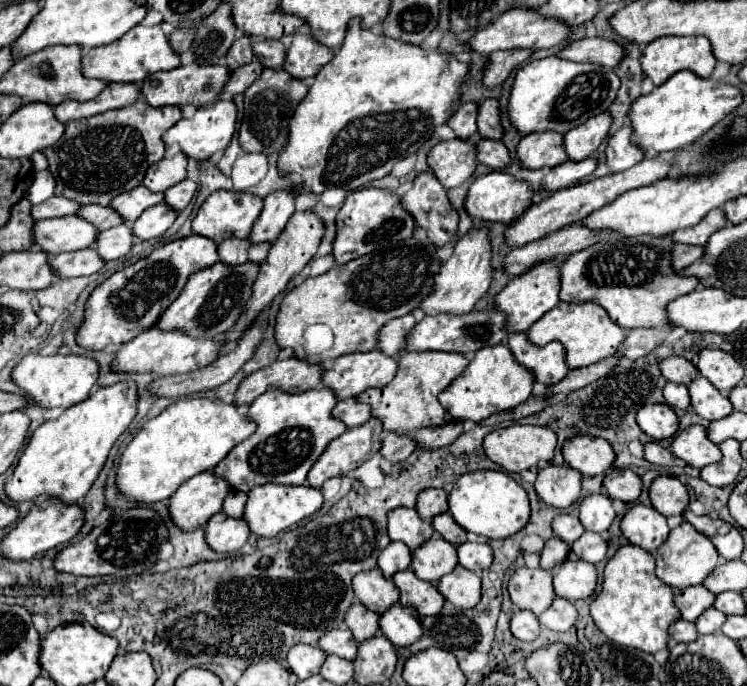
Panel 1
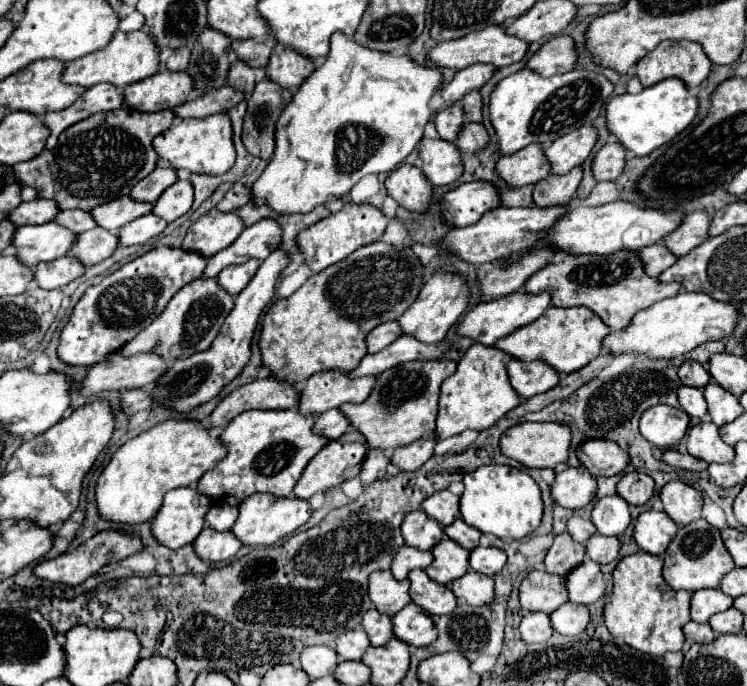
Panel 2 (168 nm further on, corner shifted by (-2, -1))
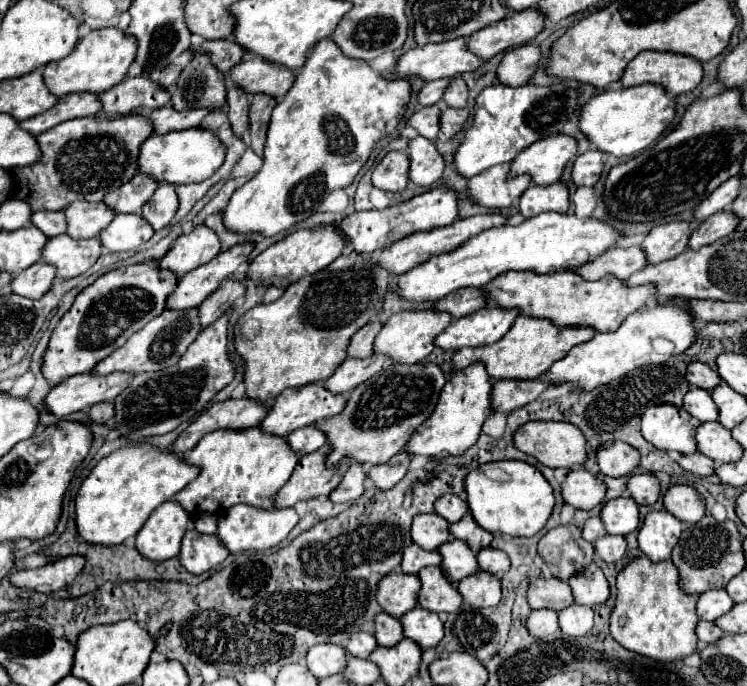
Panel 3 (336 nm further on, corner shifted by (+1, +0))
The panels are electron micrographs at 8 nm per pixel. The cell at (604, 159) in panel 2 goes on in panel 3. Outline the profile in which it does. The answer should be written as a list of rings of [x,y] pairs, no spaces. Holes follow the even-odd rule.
[[[588,150],[572,164],[572,182],[576,186],[594,186],[602,174],[600,150]]]

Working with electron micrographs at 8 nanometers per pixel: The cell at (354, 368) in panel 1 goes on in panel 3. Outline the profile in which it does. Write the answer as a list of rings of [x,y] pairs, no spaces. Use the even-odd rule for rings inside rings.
[[[310,384],[310,386],[304,386],[304,388],[288,388],[288,390],[284,390],[272,402],[272,406],[268,408],[268,414],[266,414],[264,422],[260,422],[258,428],[264,430],[266,434],[284,438],[290,432],[294,432],[298,428],[304,428],[304,426],[310,426],[310,424],[314,424],[320,418],[328,418],[328,416],[340,414],[340,410],[344,408],[344,402],[346,402],[346,396],[332,394],[332,392],[324,390],[320,384]]]

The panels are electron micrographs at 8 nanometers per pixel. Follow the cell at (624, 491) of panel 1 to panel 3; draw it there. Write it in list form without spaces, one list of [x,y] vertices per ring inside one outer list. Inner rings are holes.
[[[654,474],[630,476],[628,492],[640,506],[652,506],[660,498],[660,480]]]

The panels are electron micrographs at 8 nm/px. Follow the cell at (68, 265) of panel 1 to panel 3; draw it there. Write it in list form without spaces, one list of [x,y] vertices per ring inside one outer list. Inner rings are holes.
[[[32,264],[28,270],[16,274],[10,282],[12,294],[20,294],[24,298],[42,298],[52,286],[56,268],[48,264]]]

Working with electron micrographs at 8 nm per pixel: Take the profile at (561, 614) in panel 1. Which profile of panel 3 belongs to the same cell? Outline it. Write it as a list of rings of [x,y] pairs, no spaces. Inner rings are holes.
[[[572,604],[566,610],[558,612],[558,620],[560,620],[560,630],[564,634],[568,634],[572,638],[584,636],[594,626],[594,610],[588,606]]]

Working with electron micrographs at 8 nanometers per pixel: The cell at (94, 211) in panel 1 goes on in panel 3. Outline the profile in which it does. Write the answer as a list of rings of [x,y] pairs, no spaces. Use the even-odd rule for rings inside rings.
[[[34,212],[30,218],[30,224],[36,226],[46,236],[58,236],[66,232],[66,220],[60,212]]]

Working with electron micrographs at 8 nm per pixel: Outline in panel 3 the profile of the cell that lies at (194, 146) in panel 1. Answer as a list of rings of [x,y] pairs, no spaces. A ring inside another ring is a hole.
[[[188,128],[180,132],[168,132],[168,134],[152,134],[142,146],[140,146],[140,158],[138,158],[138,172],[154,178],[156,182],[166,184],[192,184],[202,182],[210,178],[220,164],[224,162],[224,144],[208,130],[200,128]]]

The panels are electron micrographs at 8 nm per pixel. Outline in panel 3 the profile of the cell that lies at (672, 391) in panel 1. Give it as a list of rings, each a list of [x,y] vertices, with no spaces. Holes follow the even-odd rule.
[[[702,388],[688,390],[688,394],[684,398],[684,410],[688,410],[700,422],[710,422],[710,420],[718,418],[718,410],[716,410],[714,400],[710,398],[710,392],[706,392]]]

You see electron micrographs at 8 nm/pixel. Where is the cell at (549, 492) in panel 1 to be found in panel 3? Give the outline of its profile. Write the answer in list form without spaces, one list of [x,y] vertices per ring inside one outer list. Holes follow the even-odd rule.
[[[570,470],[566,480],[562,482],[562,498],[578,510],[592,510],[602,504],[606,494],[606,484],[590,474],[588,470]]]

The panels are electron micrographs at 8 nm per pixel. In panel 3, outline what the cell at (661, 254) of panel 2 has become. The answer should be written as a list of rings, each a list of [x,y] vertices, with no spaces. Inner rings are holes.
[[[614,246],[612,250],[606,250],[604,254],[600,254],[596,262],[588,262],[588,266],[580,266],[580,270],[572,270],[572,272],[588,280],[604,278],[604,274],[612,274],[620,280],[626,280],[630,274],[642,270],[644,266],[646,266],[646,258],[640,246],[632,246],[628,250]]]

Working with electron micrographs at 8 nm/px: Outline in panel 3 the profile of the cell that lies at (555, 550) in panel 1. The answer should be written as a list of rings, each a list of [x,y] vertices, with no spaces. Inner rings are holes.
[[[574,524],[552,528],[538,542],[538,556],[550,568],[554,578],[568,580],[592,564],[594,548]]]

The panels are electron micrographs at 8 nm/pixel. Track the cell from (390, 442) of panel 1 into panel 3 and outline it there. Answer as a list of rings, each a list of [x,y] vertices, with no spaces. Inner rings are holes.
[[[352,462],[350,468],[344,472],[340,484],[330,492],[328,498],[336,504],[352,502],[352,500],[360,498],[364,492],[364,484],[362,484],[364,478],[366,478],[366,468],[360,466],[358,462]]]

